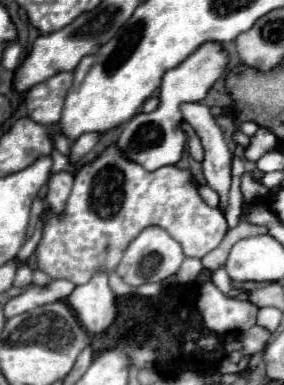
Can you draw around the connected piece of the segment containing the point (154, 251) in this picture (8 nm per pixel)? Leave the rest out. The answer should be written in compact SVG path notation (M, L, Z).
M162 228L142 230L126 248L122 262L116 268L116 274L130 286L142 286L150 282L164 282L168 276L176 274L182 264L182 246Z

